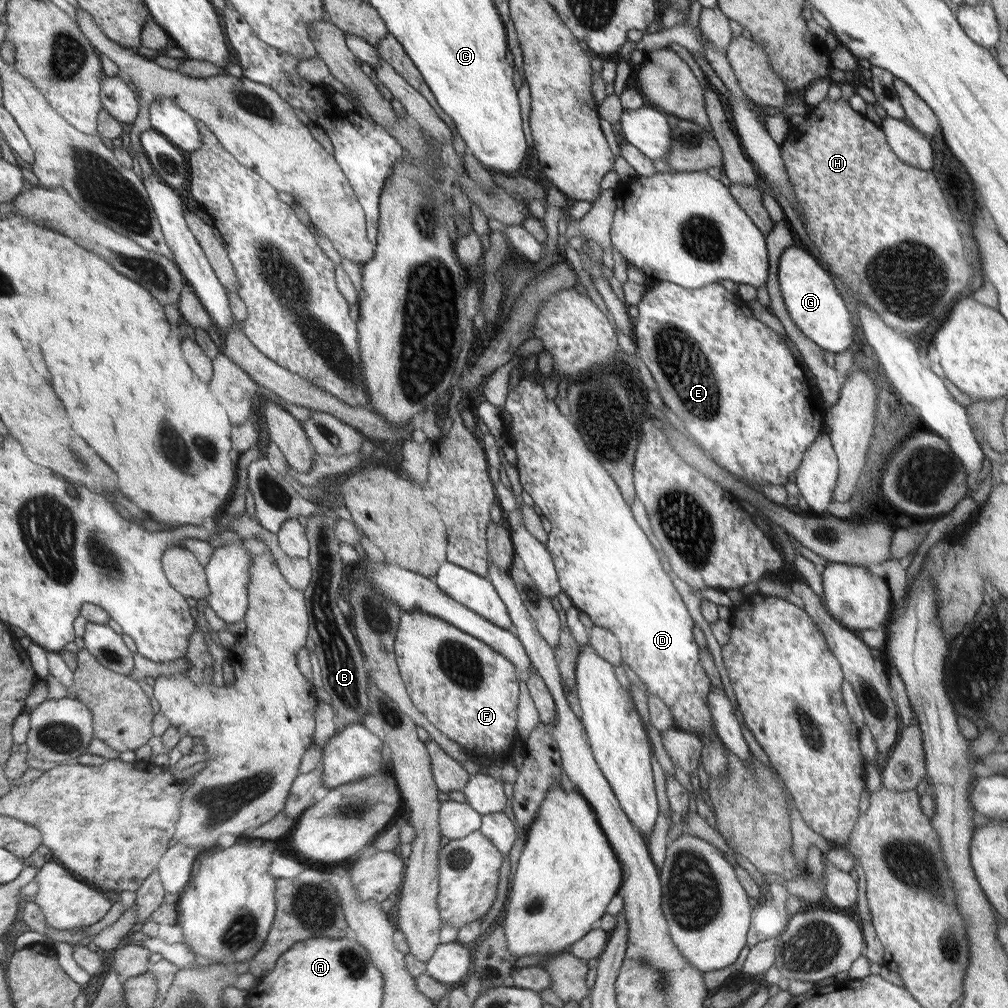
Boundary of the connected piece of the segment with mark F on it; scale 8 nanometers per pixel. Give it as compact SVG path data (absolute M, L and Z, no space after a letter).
M418 610L400 613L394 657L413 706L445 738L487 762L511 750L519 688L509 659L451 623Z

